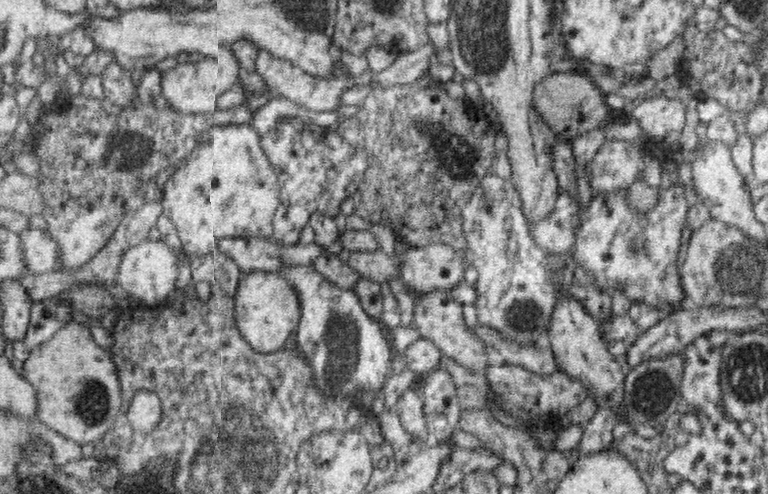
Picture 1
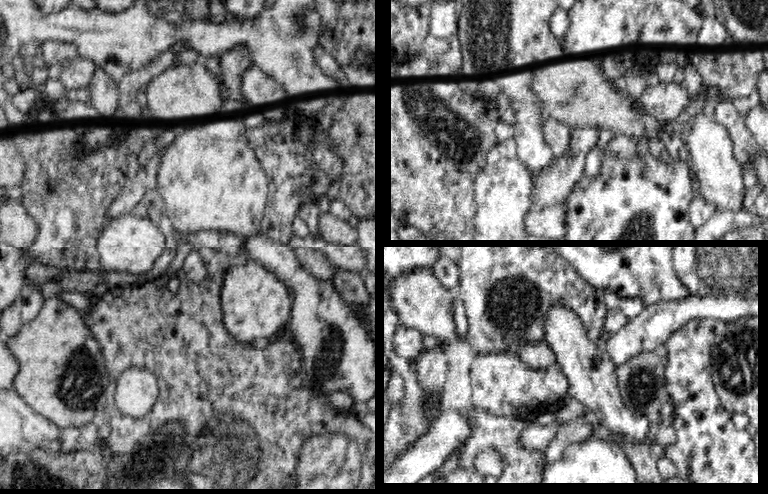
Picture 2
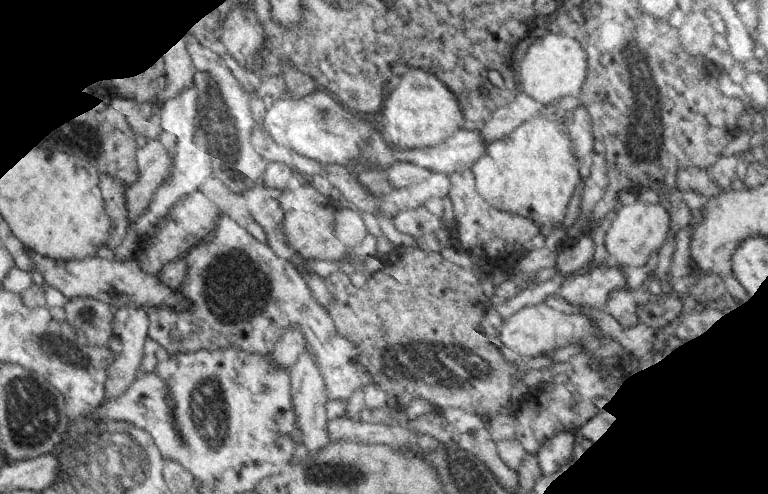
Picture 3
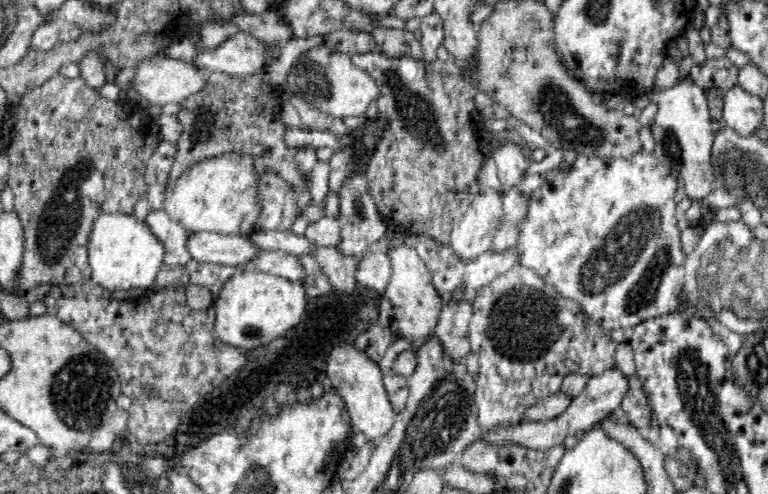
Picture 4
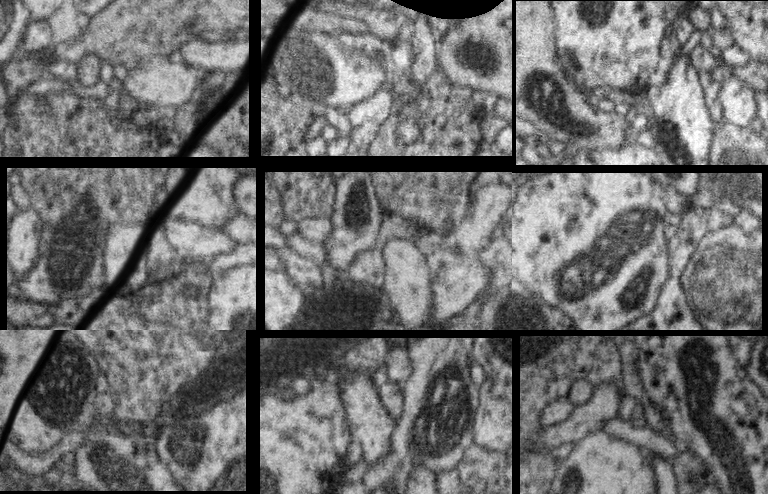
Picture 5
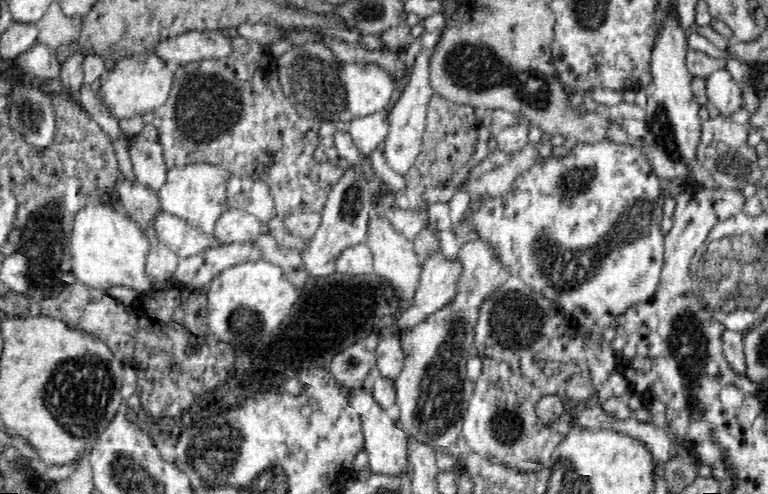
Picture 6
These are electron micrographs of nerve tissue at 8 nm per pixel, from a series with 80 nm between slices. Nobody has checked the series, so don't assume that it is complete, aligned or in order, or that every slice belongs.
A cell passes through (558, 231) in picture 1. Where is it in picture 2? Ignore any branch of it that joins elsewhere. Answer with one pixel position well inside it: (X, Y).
(545, 223)

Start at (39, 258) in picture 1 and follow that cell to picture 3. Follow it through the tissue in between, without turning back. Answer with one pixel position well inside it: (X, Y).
(660, 1)

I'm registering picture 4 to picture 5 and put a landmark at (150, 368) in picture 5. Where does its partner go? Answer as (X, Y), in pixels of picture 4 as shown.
(170, 377)

